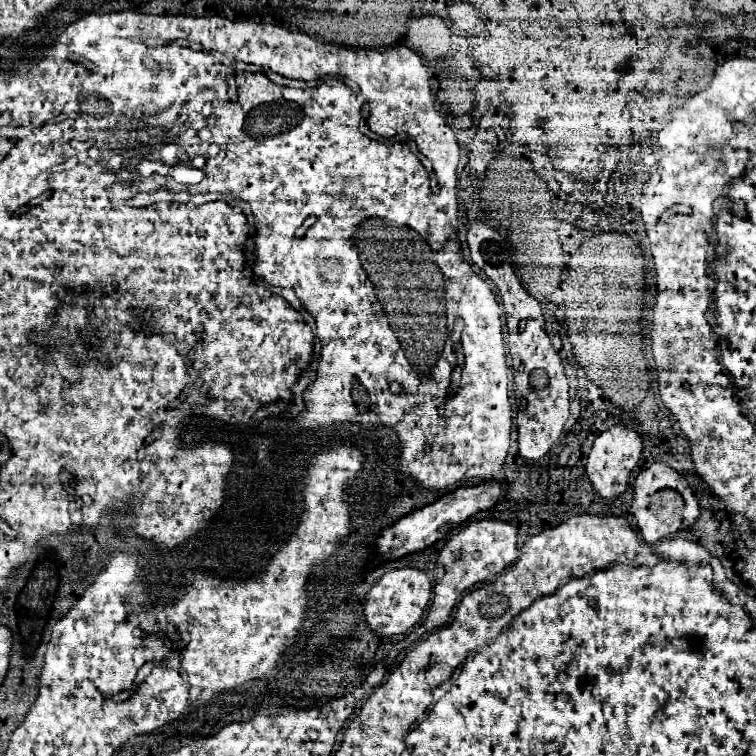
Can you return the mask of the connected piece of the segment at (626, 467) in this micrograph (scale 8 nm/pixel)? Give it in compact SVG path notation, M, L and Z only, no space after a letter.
M615 426L611 430L599 434L595 438L595 444L593 444L591 454L587 458L587 464L585 464L585 474L587 474L587 480L589 480L591 488L607 502L611 502L613 498L623 494L629 486L629 476L639 462L641 450L643 450L641 436L633 430L623 428L623 426Z

